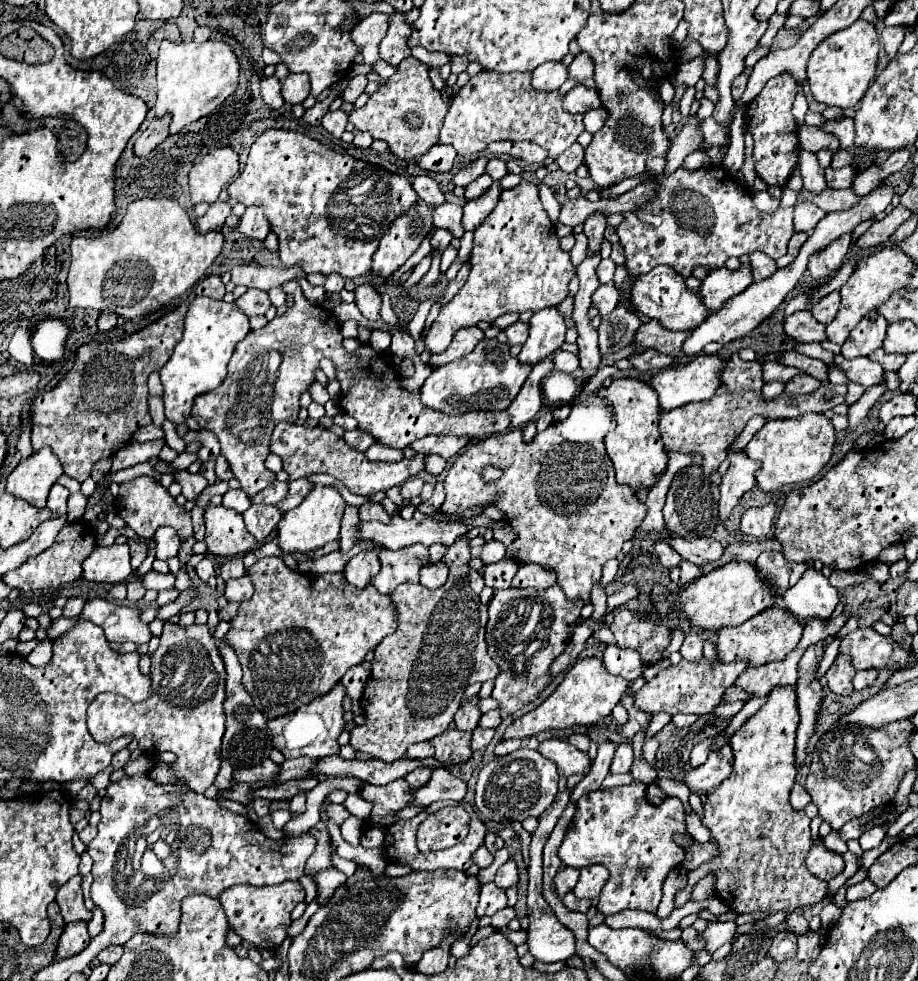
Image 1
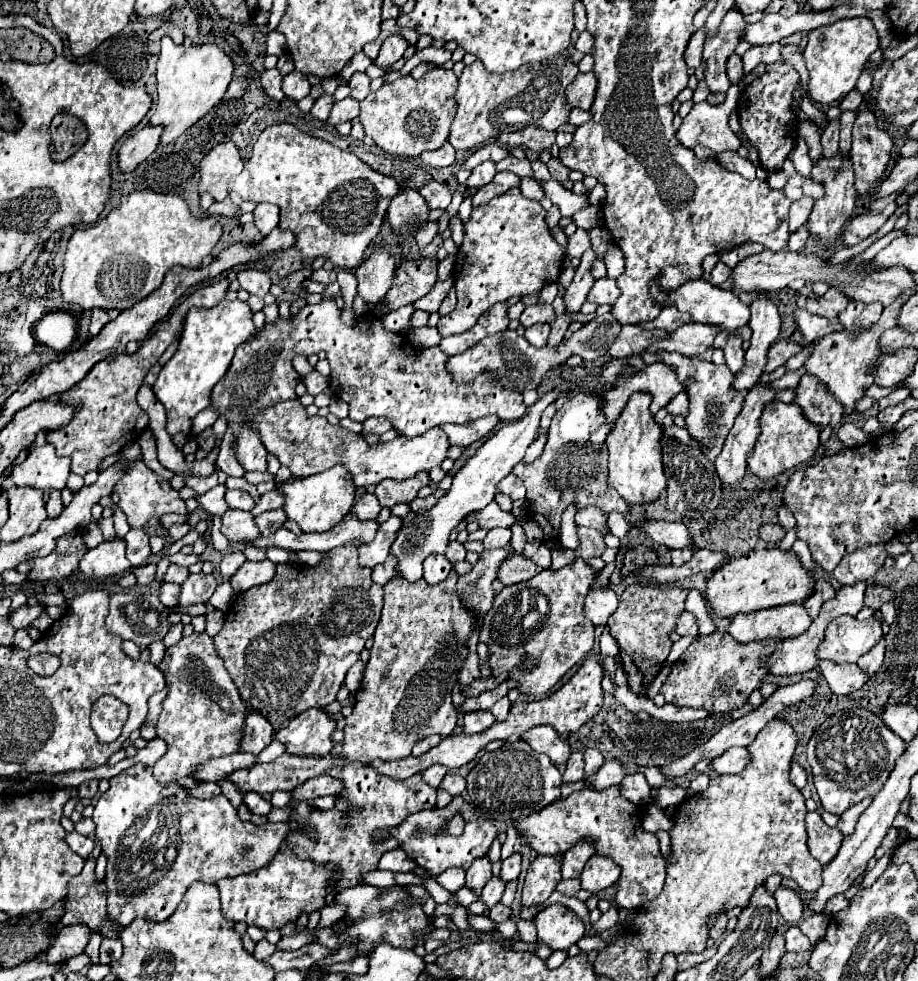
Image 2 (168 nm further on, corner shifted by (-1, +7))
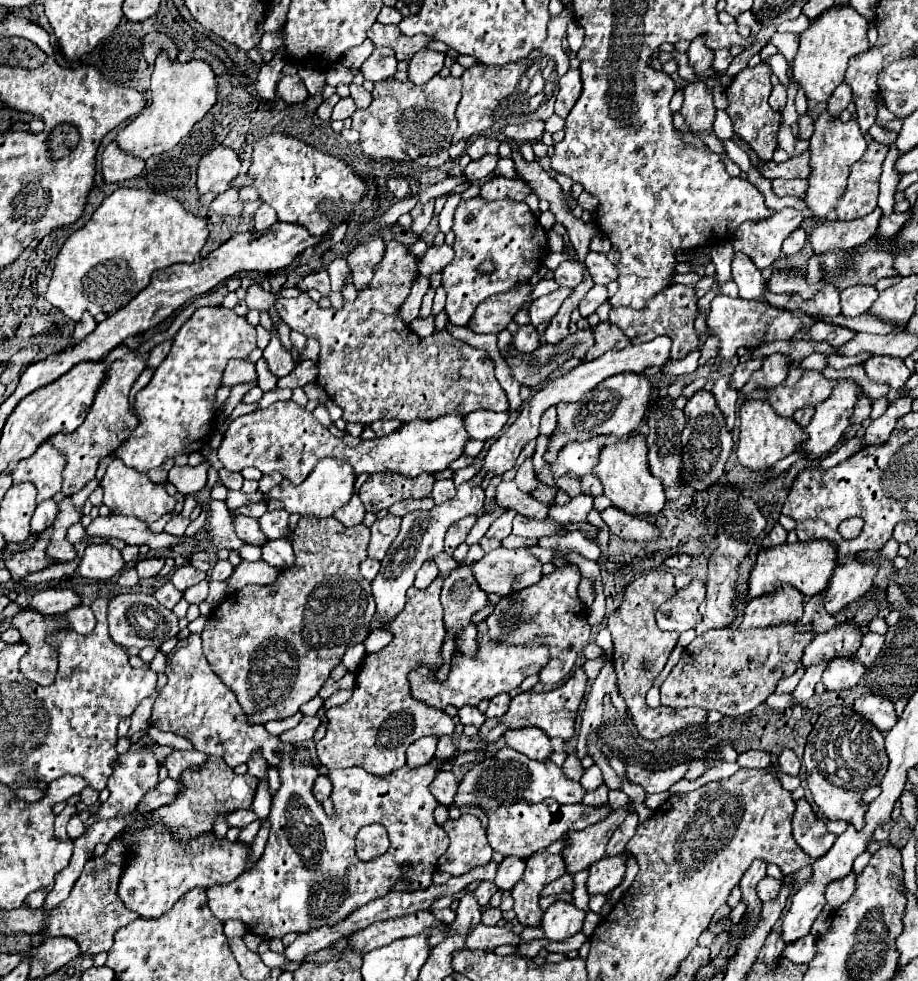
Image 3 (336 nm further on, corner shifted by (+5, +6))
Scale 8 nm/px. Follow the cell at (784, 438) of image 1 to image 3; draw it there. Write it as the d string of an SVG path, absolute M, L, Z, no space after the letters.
M745 400L739 408L741 416L741 432L739 432L739 444L737 444L737 458L739 464L753 470L753 472L767 472L777 460L783 460L785 456L801 450L801 444L807 440L803 434L803 428L793 420L779 416L769 402L763 400Z

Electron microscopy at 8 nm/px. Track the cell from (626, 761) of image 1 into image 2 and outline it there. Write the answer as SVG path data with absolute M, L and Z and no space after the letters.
M611 759L611 761L607 761L607 763L599 769L599 773L593 777L591 787L593 787L595 791L603 791L603 789L607 789L607 787L611 787L611 785L619 785L623 777L625 777L623 763L617 761L617 759Z

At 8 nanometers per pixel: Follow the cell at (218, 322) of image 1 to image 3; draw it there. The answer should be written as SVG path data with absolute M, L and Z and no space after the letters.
M225 306L197 308L179 328L169 356L155 370L151 382L135 396L139 426L121 444L115 456L127 466L147 472L161 466L167 458L191 454L207 446L215 426L215 412L211 406L225 364L231 358L247 358L251 350L255 350L255 328L243 316L237 316Z

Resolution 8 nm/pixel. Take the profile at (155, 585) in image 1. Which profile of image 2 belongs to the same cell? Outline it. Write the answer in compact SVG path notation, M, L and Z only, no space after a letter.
M169 565L167 573L165 573L165 581L169 583L183 583L189 577L189 569L187 567L179 567L179 565Z

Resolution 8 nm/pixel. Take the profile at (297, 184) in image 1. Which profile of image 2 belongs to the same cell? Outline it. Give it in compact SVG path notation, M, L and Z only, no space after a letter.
M279 123L267 127L255 147L253 155L247 161L247 167L241 175L235 177L231 189L241 195L245 201L267 201L281 209L281 229L289 229L297 235L295 249L305 257L321 257L329 255L329 263L339 269L355 269L365 255L365 249L379 235L383 215L391 203L391 199L401 191L401 185L387 175L373 171L355 155L341 151L339 147L315 139L289 123Z

